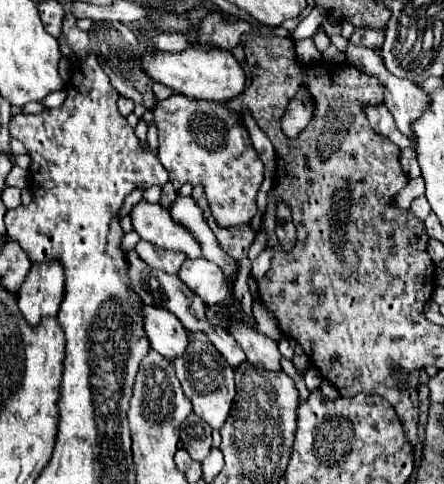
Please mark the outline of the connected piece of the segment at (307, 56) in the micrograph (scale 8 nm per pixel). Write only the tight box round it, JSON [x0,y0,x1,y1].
[296,38,322,62]

